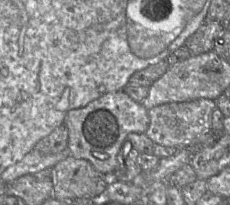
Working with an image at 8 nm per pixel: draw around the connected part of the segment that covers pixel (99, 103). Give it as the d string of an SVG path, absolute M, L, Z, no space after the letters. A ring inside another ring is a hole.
M123 90L110 92L86 106L70 110L63 124L68 130L69 154L89 161L104 175L113 175L118 166L118 154L130 133L145 133L150 124L148 110L131 99Z

